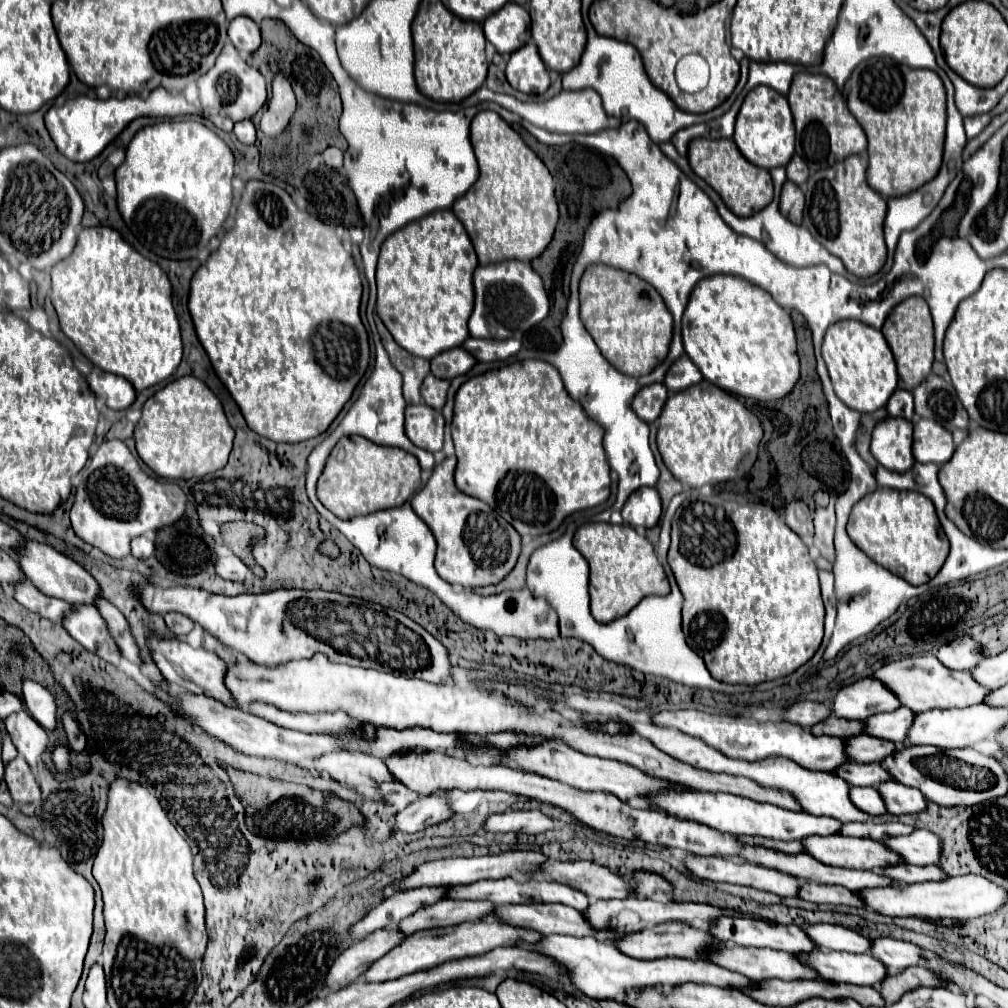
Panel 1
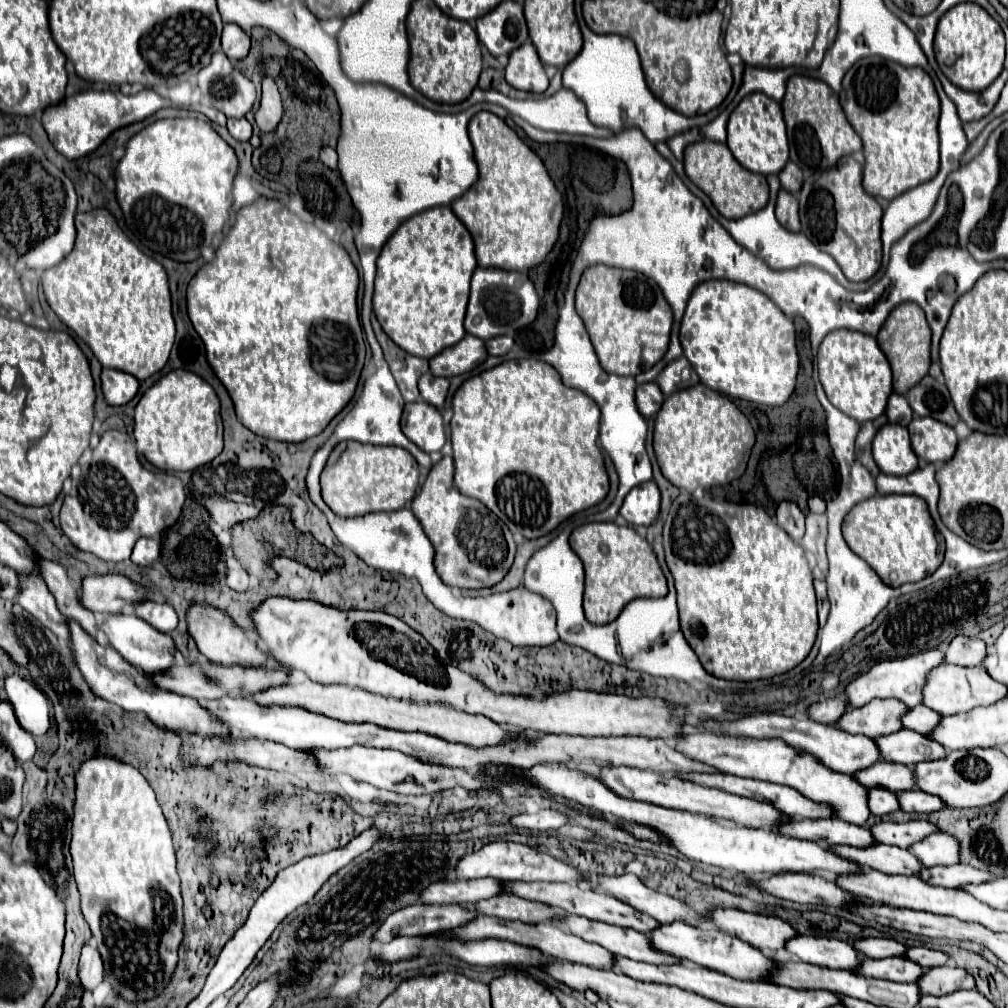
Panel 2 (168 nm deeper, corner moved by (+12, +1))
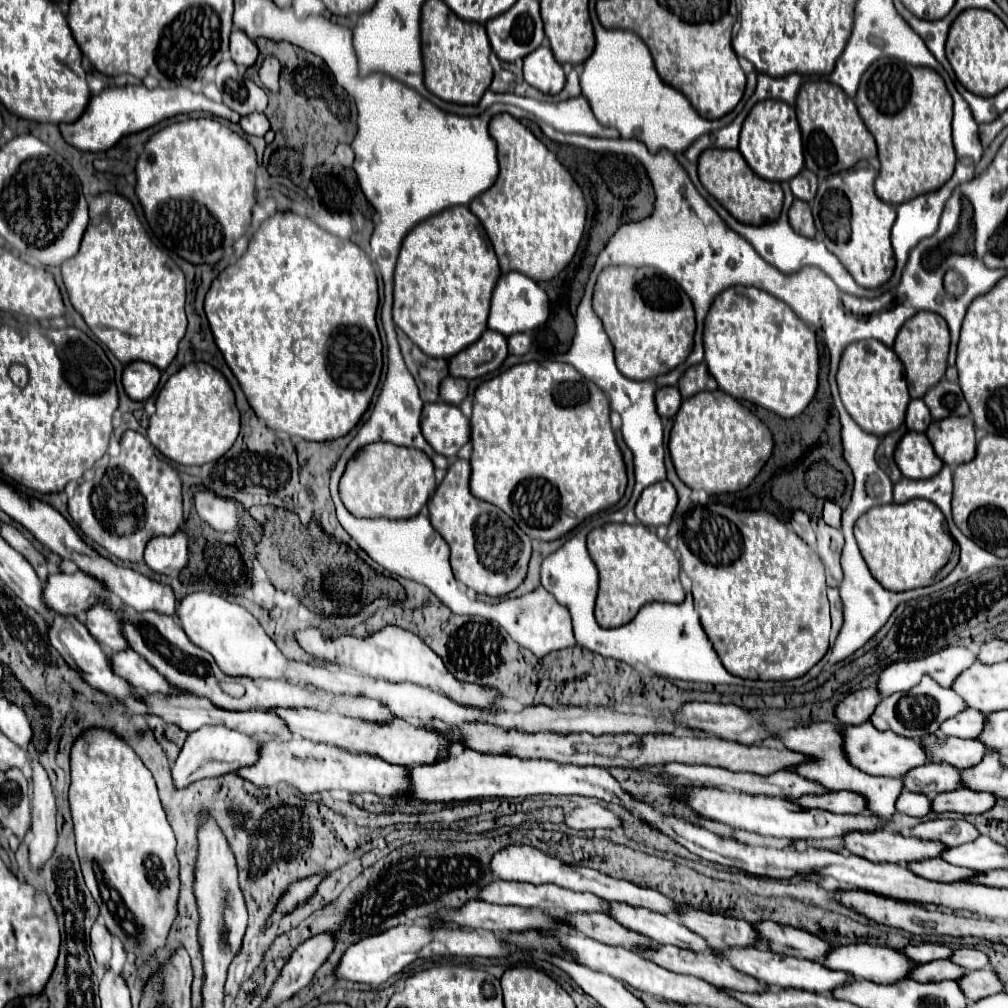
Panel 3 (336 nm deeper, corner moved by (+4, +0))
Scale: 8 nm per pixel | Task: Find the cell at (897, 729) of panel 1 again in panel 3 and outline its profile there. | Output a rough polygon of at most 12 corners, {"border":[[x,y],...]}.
{"border":[[965,709],[941,723],[949,737],[973,739],[987,715]]}

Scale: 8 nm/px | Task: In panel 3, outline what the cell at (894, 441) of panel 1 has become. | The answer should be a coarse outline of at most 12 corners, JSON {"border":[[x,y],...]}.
{"border":[[907,431],[893,457],[903,477],[927,479],[943,467],[925,433]]}

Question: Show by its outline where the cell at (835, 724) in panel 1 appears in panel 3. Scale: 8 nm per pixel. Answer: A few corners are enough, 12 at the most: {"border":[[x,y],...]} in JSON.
{"border":[[925,677],[881,699],[869,721],[901,737],[937,733],[967,709]]}

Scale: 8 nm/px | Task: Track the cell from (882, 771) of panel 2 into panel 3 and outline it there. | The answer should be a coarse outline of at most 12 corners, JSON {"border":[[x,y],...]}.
{"border":[[943,763],[911,769],[901,781],[907,791],[935,793],[959,787],[959,769]]}

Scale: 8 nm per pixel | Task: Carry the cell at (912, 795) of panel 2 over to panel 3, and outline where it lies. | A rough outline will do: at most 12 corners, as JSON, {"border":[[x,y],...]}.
{"border":[[967,789],[931,799],[935,813],[985,813],[995,805],[989,793]]}

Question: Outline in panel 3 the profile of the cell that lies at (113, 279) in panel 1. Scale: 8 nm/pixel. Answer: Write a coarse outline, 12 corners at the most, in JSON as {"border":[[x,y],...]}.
{"border":[[89,203],[69,301],[123,365],[165,371],[185,277],[133,205]]}

